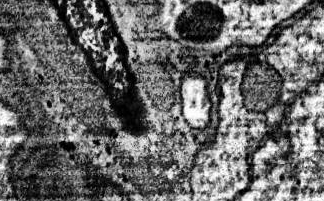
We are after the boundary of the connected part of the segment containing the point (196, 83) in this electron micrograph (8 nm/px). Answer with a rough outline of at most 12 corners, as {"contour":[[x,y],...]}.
{"contour":[[199,75],[181,83],[183,117],[195,129],[209,127],[211,101]]}

